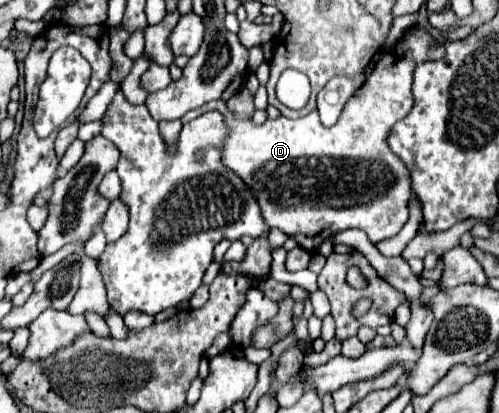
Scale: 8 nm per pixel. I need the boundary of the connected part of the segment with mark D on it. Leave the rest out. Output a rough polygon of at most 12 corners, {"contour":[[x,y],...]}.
{"contour":[[414,25],[338,123],[234,119],[222,163],[264,221],[308,253],[324,233],[376,245],[408,221],[388,149],[416,65],[444,57]]}

